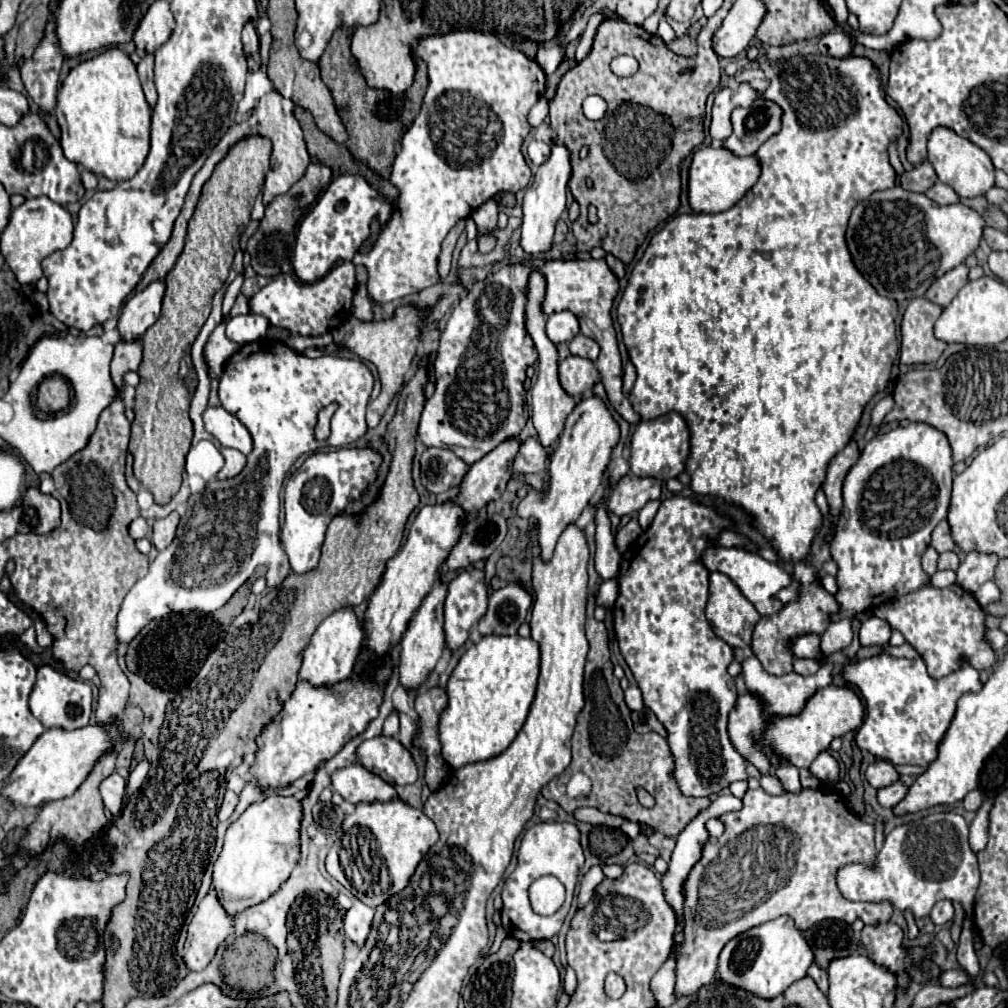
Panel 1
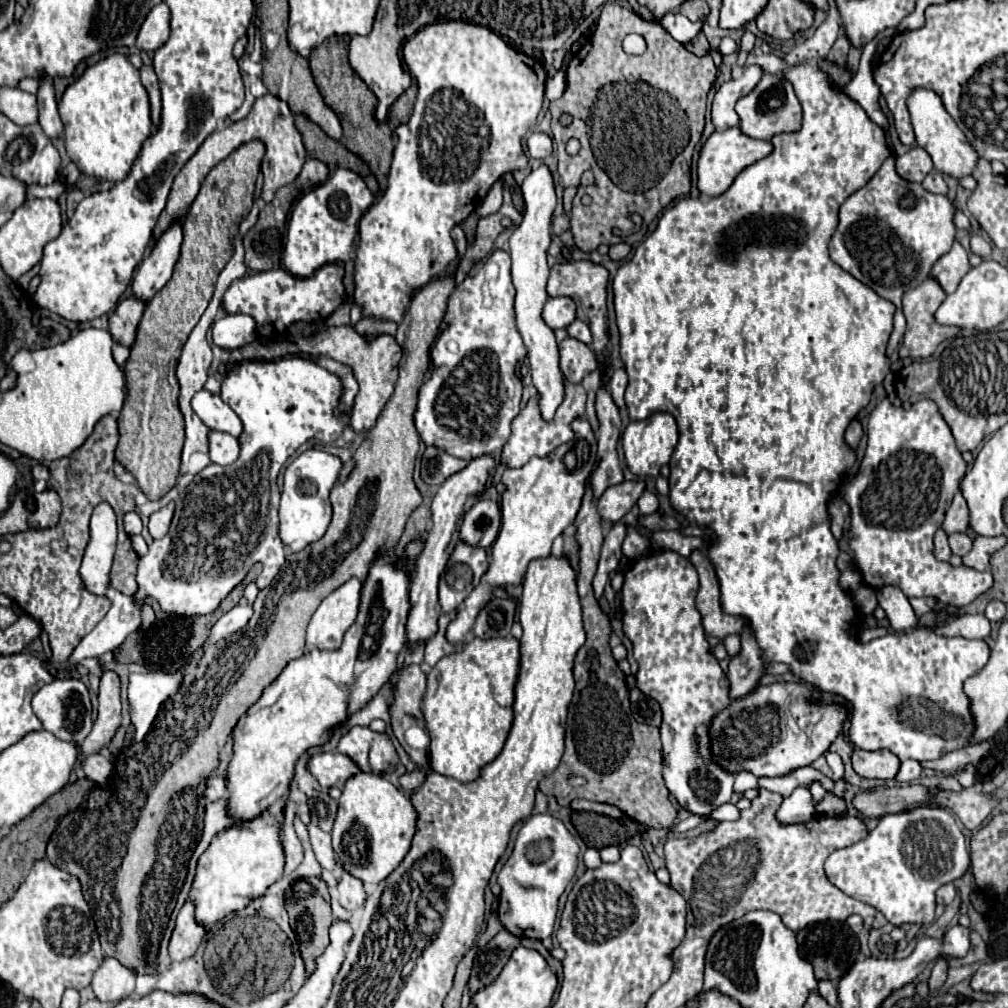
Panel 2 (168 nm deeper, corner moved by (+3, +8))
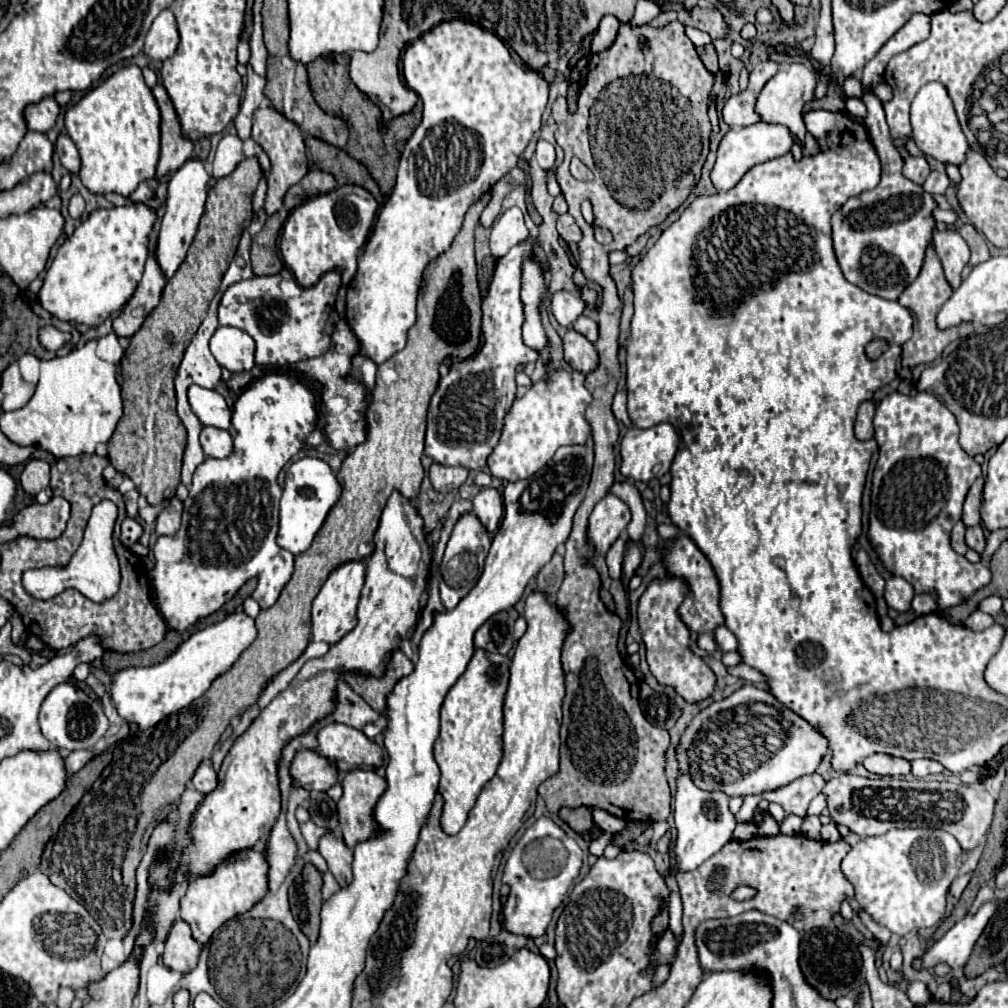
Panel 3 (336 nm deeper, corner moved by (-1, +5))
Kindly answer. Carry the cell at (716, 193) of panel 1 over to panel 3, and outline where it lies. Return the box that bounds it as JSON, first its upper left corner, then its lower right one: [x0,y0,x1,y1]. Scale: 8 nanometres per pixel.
[712,120,796,190]

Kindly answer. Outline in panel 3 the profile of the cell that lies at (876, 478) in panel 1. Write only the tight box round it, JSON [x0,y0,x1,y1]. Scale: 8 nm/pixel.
[868,392,990,608]

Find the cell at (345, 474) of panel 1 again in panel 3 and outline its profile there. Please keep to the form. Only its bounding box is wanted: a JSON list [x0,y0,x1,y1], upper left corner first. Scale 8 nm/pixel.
[278,458,340,554]

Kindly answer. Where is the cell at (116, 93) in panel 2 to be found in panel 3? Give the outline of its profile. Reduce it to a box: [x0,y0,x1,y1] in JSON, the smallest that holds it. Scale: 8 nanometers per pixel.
[66,64,160,196]

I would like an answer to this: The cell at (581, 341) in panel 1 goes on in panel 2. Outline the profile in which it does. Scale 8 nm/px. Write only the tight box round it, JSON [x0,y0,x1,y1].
[568,319,592,345]

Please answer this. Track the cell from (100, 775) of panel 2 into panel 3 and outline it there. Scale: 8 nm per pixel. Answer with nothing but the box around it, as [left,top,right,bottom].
[64,750,94,774]

